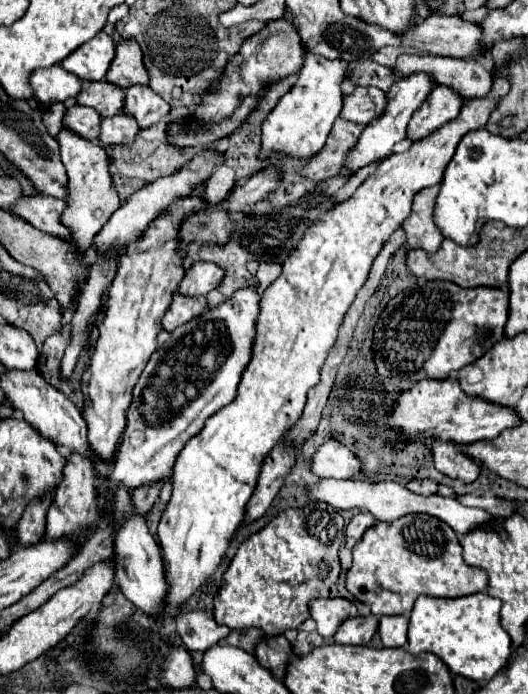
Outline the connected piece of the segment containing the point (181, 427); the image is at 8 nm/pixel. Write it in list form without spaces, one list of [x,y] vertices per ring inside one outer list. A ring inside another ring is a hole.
[[[256,287],[240,289],[226,303],[204,311],[194,321],[188,321],[188,325],[180,325],[180,329],[172,331],[170,339],[158,351],[154,351],[134,387],[134,399],[128,409],[128,425],[122,433],[122,443],[112,469],[112,485],[122,483],[128,489],[136,489],[158,479],[168,479],[184,443],[202,431],[210,415],[232,403],[236,397],[240,373],[250,361],[254,321],[260,311],[258,301],[260,295]]]

